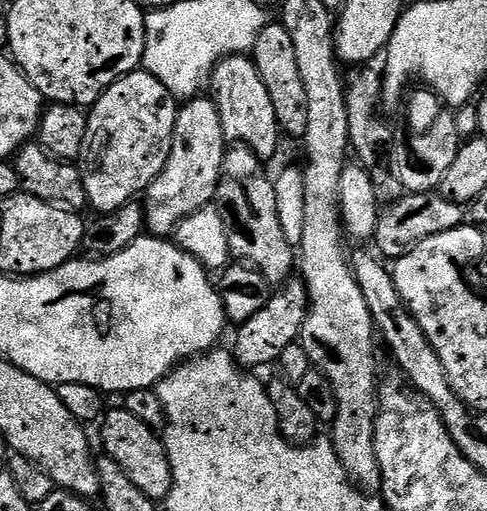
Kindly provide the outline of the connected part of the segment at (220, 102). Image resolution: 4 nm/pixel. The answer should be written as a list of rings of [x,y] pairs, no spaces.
[[[247,55],[224,57],[211,73],[209,89],[221,115],[223,135],[228,142],[249,147],[258,157],[270,159],[279,149],[281,130],[277,111],[273,111],[273,99],[269,99],[269,90],[254,60]]]

